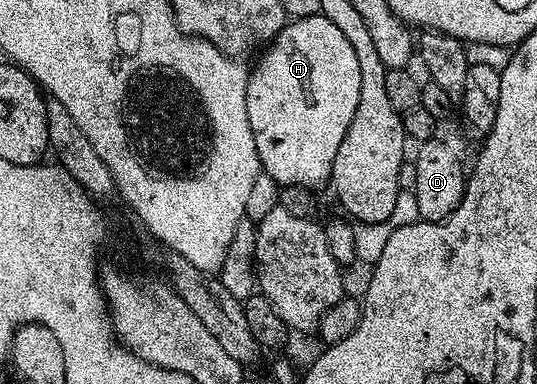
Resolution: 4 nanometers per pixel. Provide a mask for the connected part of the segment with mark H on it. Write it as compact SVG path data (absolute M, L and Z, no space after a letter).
M308 16L302 20L290 19L282 28L276 38L269 41L267 47L260 53L257 65L249 72L247 82L247 122L251 122L251 134L255 134L255 150L259 154L259 162L263 171L275 178L279 186L290 184L291 186L303 186L310 190L318 190L330 183L333 174L333 163L335 153L339 151L339 146L343 146L343 138L347 134L347 126L351 126L351 118L355 118L355 106L359 106L359 58L355 54L355 49L351 47L351 42L347 42L346 36L339 31L339 26L331 22L325 16Z

